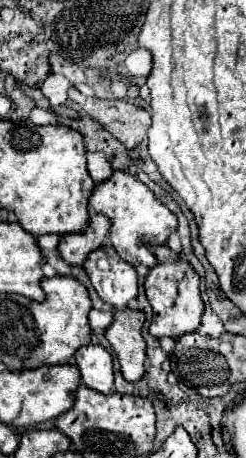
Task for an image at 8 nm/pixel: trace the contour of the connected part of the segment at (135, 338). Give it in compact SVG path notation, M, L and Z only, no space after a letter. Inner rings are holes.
M120 309L114 311L114 321L104 331L104 337L118 355L126 381L138 381L144 375L146 341L142 337L142 325L144 313L140 309Z

